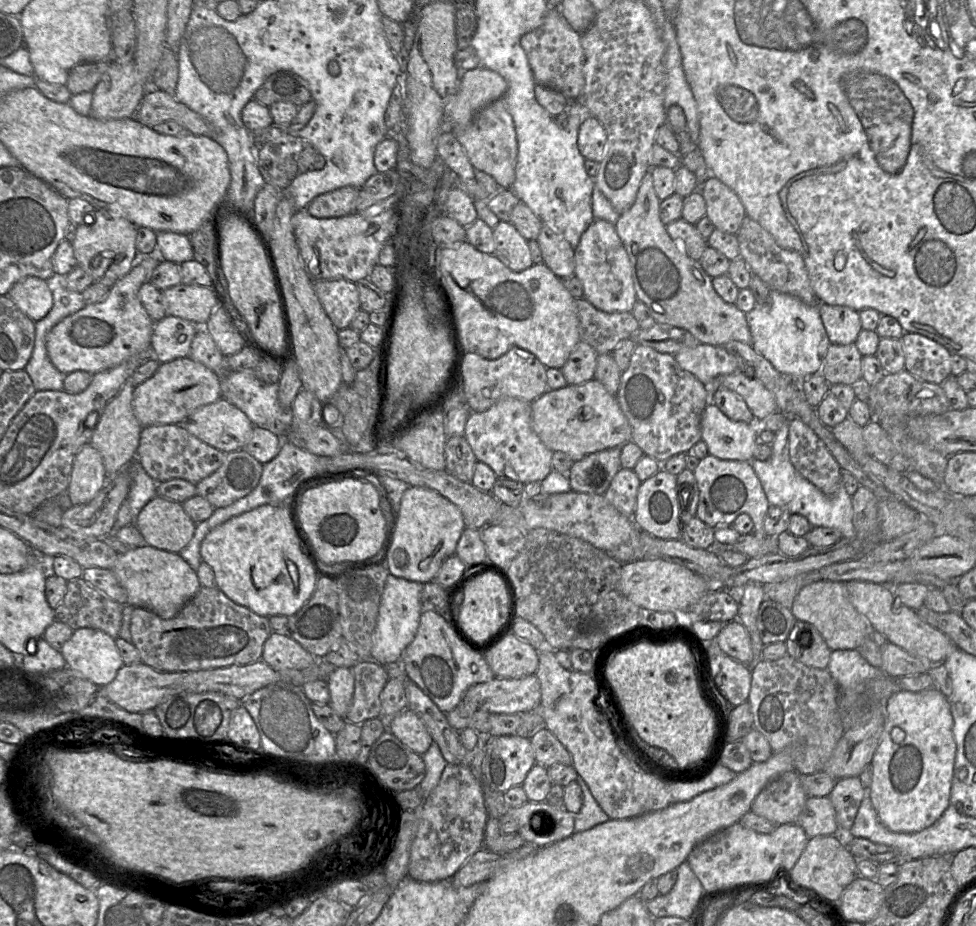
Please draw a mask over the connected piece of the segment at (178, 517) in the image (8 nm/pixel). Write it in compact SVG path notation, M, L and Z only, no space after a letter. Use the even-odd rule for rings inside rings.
M159 496L141 509L133 523L146 545L173 553L190 542L197 525L180 503Z

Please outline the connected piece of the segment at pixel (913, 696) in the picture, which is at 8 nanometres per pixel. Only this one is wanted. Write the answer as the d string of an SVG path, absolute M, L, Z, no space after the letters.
M935 687L921 692L898 690L889 698L884 731L871 761L872 782L867 790L879 820L889 830L922 831L938 821L948 808L956 758L953 724L949 698Z

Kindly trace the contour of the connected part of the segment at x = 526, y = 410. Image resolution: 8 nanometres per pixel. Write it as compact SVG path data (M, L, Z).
M503 398L485 412L471 412L464 437L477 461L488 465L498 478L521 484L542 482L552 471L552 454L532 427L531 403L516 398Z

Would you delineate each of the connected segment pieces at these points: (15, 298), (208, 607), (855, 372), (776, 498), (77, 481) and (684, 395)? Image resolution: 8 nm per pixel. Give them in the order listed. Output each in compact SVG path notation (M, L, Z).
M28 276L13 285L8 296L34 322L43 319L53 306L51 281Z
M200 587L198 592L184 605L184 607L179 611L179 613L176 616L169 619L161 618L156 613L143 606L134 606L134 609L131 614L129 630L131 635L131 643L138 650L141 662L159 672L199 671L228 666L244 666L255 663L256 661L261 660L263 645L272 632L268 617L259 616L250 611L248 608L234 603L217 587L216 588Z
M854 343L830 344L820 373L830 385L862 385L862 357Z
M789 422L784 423L784 425L775 432L774 440L771 444L772 454L765 461L759 461L757 459L751 459L747 461L750 463L754 472L756 473L763 491L766 495L768 503L770 505L785 508L791 514L800 514L804 516L814 527L827 527L832 528L840 532L843 539L853 540L856 536L856 531L853 525L853 506L852 497L847 493L846 489L842 484L842 476L840 481L840 487L833 495L826 495L821 490L819 490L815 485L805 479L792 465L789 457L789 445L788 445L788 432L789 432Z
M90 443L84 445L73 461L66 491L69 505L91 501L107 482L106 470L99 451Z
M637 344L628 368L621 374L616 398L631 426L631 440L641 448L644 455L663 464L676 454L691 452L691 448L701 440L701 418L710 402L710 394L709 386L704 385L692 373L683 370L674 355L660 353L648 346Z

